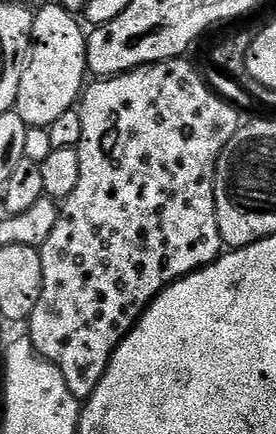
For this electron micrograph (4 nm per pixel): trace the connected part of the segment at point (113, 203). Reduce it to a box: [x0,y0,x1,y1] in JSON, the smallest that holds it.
[26,59,242,399]

